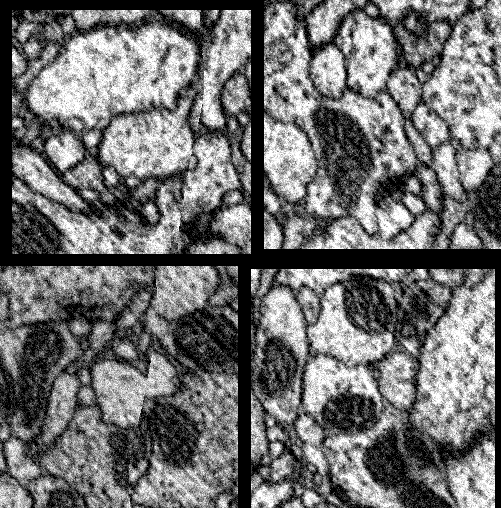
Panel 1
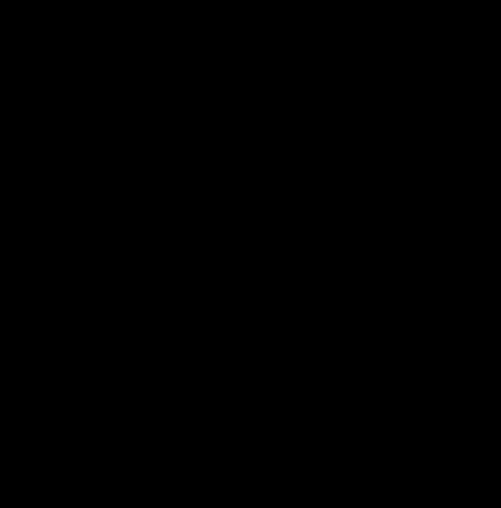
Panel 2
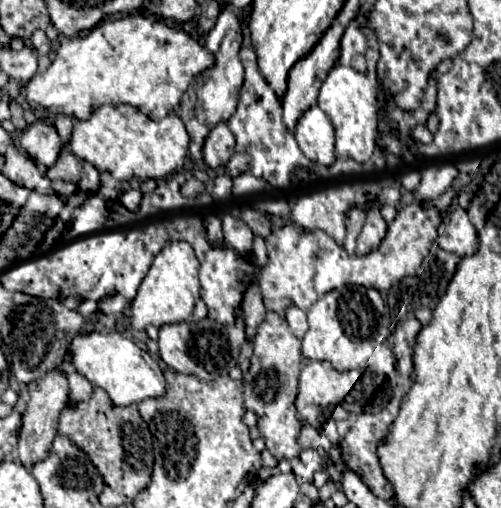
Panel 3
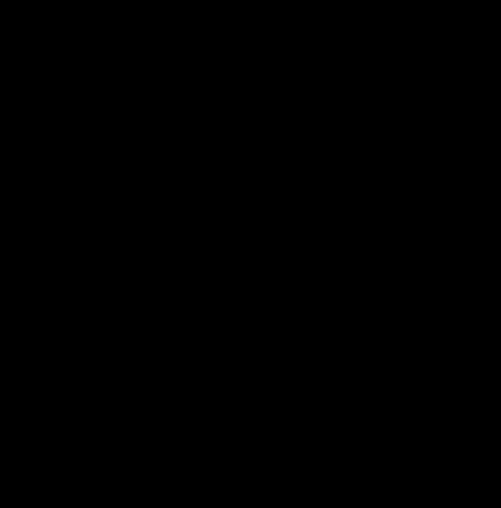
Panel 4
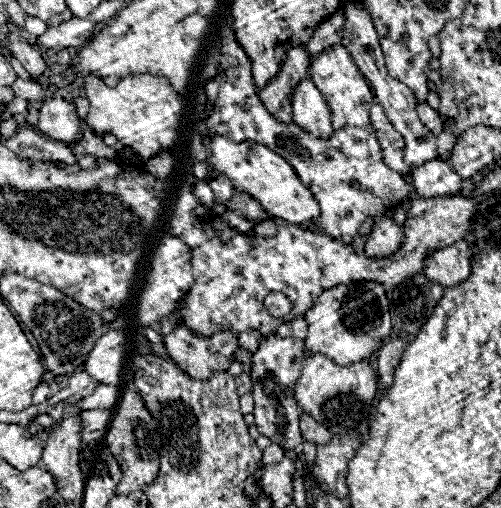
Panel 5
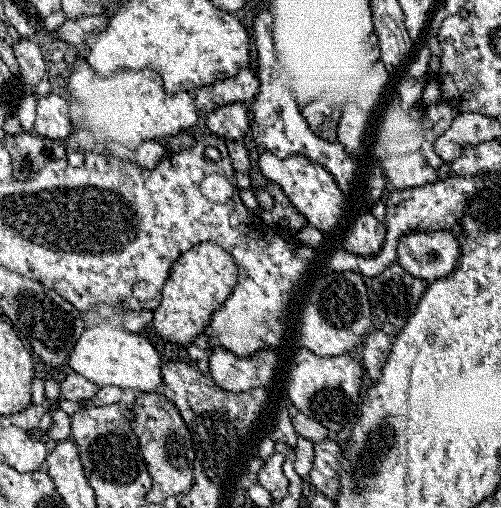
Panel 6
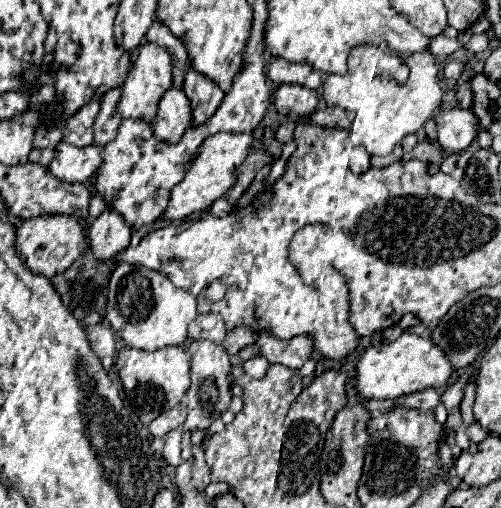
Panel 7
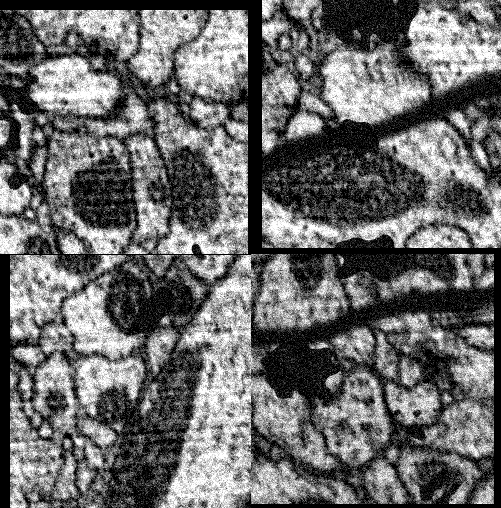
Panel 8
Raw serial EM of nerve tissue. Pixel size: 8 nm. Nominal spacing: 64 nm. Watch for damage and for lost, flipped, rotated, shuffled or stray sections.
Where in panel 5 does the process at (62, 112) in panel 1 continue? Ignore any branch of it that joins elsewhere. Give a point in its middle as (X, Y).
(188, 37)

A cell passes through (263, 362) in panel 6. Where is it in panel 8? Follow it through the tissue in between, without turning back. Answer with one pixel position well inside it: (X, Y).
(207, 117)

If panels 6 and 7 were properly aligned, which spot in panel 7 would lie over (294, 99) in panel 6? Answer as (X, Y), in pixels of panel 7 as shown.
(232, 76)

